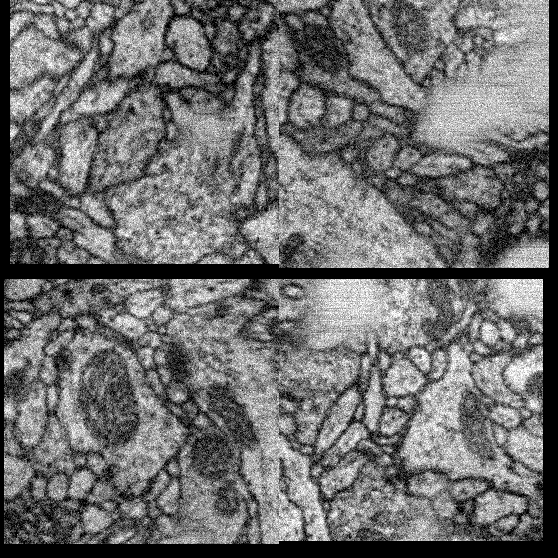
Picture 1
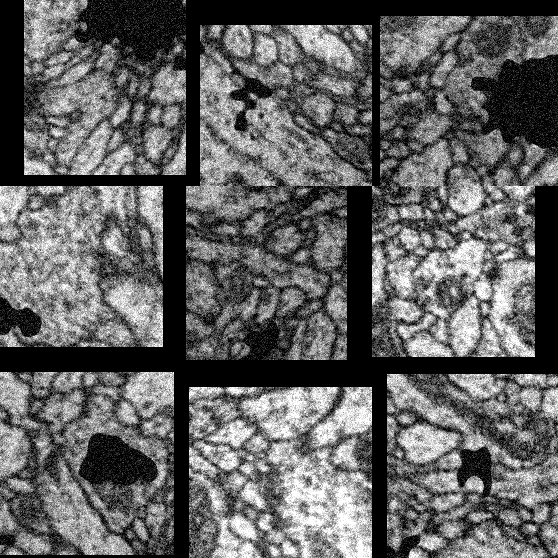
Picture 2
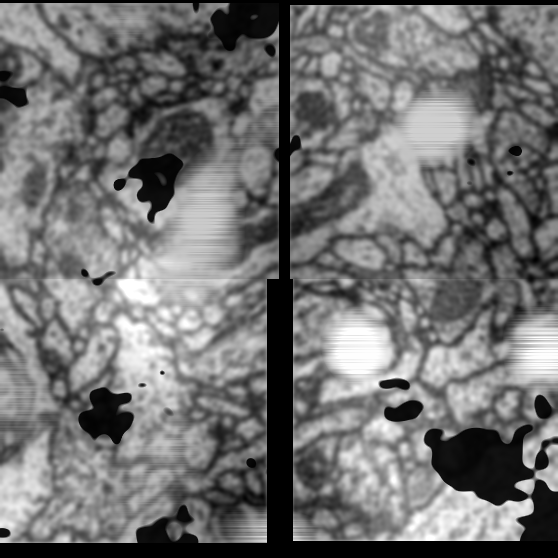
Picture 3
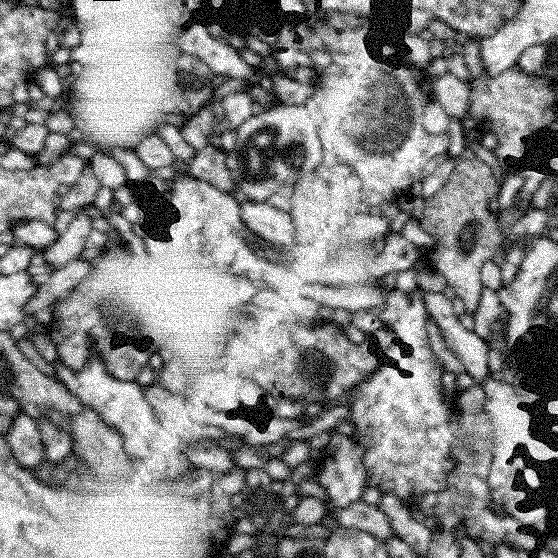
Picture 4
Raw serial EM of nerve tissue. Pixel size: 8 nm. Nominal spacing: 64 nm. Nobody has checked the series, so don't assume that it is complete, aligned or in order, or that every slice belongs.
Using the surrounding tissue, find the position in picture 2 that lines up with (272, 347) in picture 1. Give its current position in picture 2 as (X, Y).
(363, 472)

